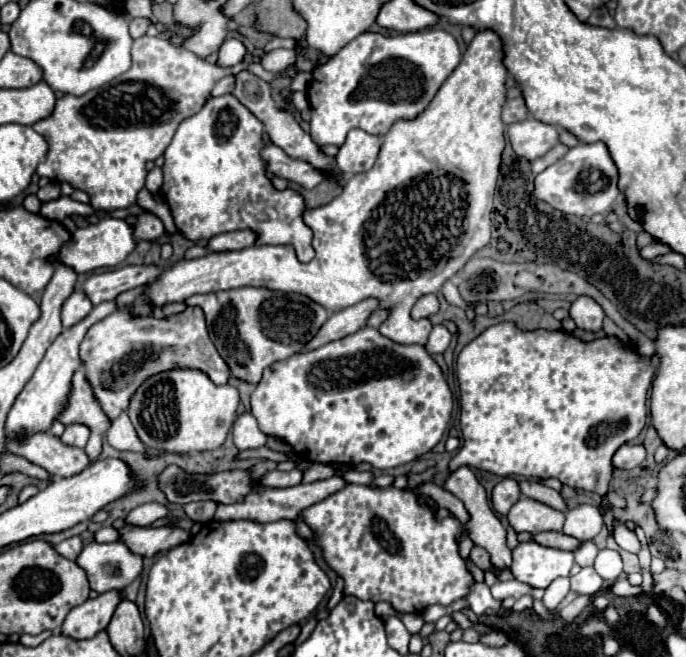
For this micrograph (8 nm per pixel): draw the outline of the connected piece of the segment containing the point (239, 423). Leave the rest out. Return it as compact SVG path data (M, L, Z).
M242 412L234 418L232 438L234 438L234 444L238 450L266 446L266 434L258 428L256 418L250 412Z

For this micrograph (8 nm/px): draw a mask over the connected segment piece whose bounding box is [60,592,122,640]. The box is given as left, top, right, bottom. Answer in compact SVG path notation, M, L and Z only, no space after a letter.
M104 592L98 598L90 598L84 604L72 608L68 616L64 618L64 624L60 626L60 632L74 640L88 640L96 632L104 630L112 618L112 612L116 610L116 604L120 604L118 592Z

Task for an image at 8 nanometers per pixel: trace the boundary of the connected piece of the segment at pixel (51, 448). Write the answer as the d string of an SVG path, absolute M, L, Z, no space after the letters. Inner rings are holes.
M40 432L40 436L28 436L24 444L8 444L6 440L6 448L12 454L24 456L26 460L42 466L52 476L62 478L80 474L84 468L92 464L92 460L86 456L84 450L68 448L60 438L48 432Z

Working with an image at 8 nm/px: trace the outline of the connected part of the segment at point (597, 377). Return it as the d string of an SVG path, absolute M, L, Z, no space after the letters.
M500 322L496 326L490 326L484 330L478 338L474 338L464 350L458 354L456 362L456 374L460 382L460 404L462 404L462 416L460 416L460 430L462 430L462 448L456 452L456 456L448 464L448 472L454 472L460 466L472 466L480 468L498 476L526 476L526 478L558 478L562 484L568 484L574 490L588 490L598 492L606 500L608 482L612 478L612 456L614 452L634 440L640 430L646 426L646 392L652 384L652 376L656 372L656 364L648 362L644 356L636 356L634 352L628 352L620 346L616 338L598 338L594 342L580 342L576 336L566 334L564 330L534 330L524 332L516 328L512 322Z

